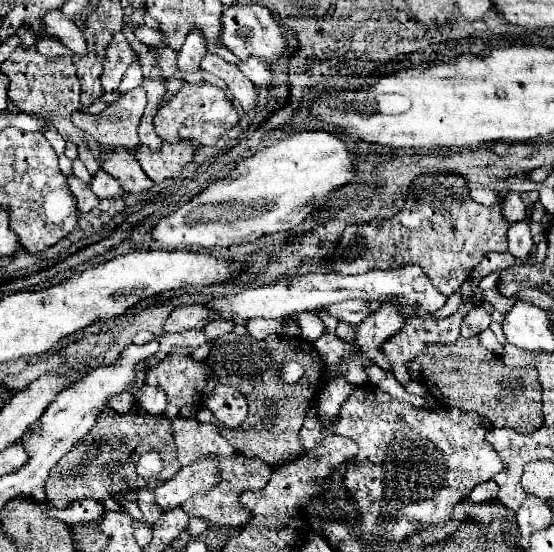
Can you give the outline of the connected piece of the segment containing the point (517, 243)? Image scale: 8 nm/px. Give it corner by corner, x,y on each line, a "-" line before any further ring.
516,221
508,229
508,251
516,259
524,259
534,249
534,239
526,221

